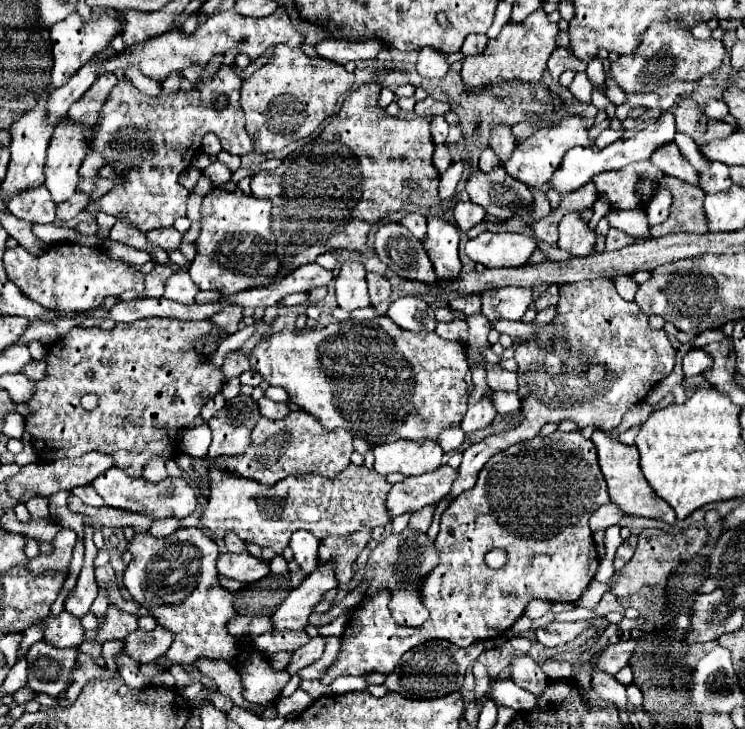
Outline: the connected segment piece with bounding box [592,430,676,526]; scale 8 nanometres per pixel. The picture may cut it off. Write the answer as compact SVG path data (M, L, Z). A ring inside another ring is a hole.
M596 430L592 434L592 442L596 444L600 468L602 468L602 474L606 478L606 482L608 482L610 502L614 502L628 516L654 518L654 520L662 520L670 526L676 524L676 516L672 514L672 506L668 506L660 496L656 496L654 490L648 486L648 482L644 482L644 474L640 470L640 454L634 446L626 446L620 440L610 438L602 430Z

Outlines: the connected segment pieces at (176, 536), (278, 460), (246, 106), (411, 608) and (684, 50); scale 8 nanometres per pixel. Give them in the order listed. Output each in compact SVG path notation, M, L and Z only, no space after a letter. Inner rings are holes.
M182 528L166 538L156 538L148 532L136 534L128 550L134 558L126 568L124 586L136 604L150 610L158 626L174 634L172 646L164 654L168 664L194 666L200 658L224 660L240 674L246 702L264 704L276 698L290 674L272 670L262 652L248 642L240 642L226 630L228 620L236 618L238 612L234 610L234 594L224 590L216 576L216 542L200 528Z
M302 410L290 412L282 420L260 418L252 430L252 444L248 450L236 456L206 458L206 470L226 470L242 478L272 486L292 474L320 474L324 478L338 478L338 474L350 464L354 452L354 436L346 430L324 430L316 418L304 414Z
M276 46L270 60L256 70L250 78L242 82L240 90L240 106L246 114L246 132L254 140L254 152L270 154L286 148L288 144L310 136L316 126L332 116L336 102L342 94L346 94L354 84L354 74L346 72L342 64L324 60L324 58L310 58L302 50L292 50L288 46Z
M406 530L402 534L390 534L370 554L364 574L364 580L370 582L370 588L364 596L368 598L380 588L390 588L392 590L390 612L394 620L402 626L420 626L428 620L428 610L420 602L420 578L422 574L428 574L428 570L432 570L436 562L438 562L436 546L428 540L426 534L412 534Z
M652 22L636 52L620 56L616 62L610 64L608 72L612 80L626 94L634 94L634 92L644 94L644 92L656 92L656 88L666 86L674 80L700 80L702 76L720 68L724 54L726 50L720 40L714 38L698 40L692 36L690 30L680 30L672 22Z

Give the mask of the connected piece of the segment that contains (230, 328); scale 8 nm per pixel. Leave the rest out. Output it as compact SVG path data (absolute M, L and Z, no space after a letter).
M228 304L228 306L222 308L216 316L212 316L212 322L218 324L220 328L224 328L226 334L238 332L240 320L242 320L242 308L236 306L236 304Z

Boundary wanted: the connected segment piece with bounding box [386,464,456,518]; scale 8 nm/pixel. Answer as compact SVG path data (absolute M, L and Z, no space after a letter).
M440 466L440 470L416 476L416 478L406 478L400 484L394 484L388 492L386 498L386 510L390 518L396 518L400 514L412 514L432 502L436 498L444 498L448 494L448 488L452 486L450 482L454 480L456 470L450 466Z

